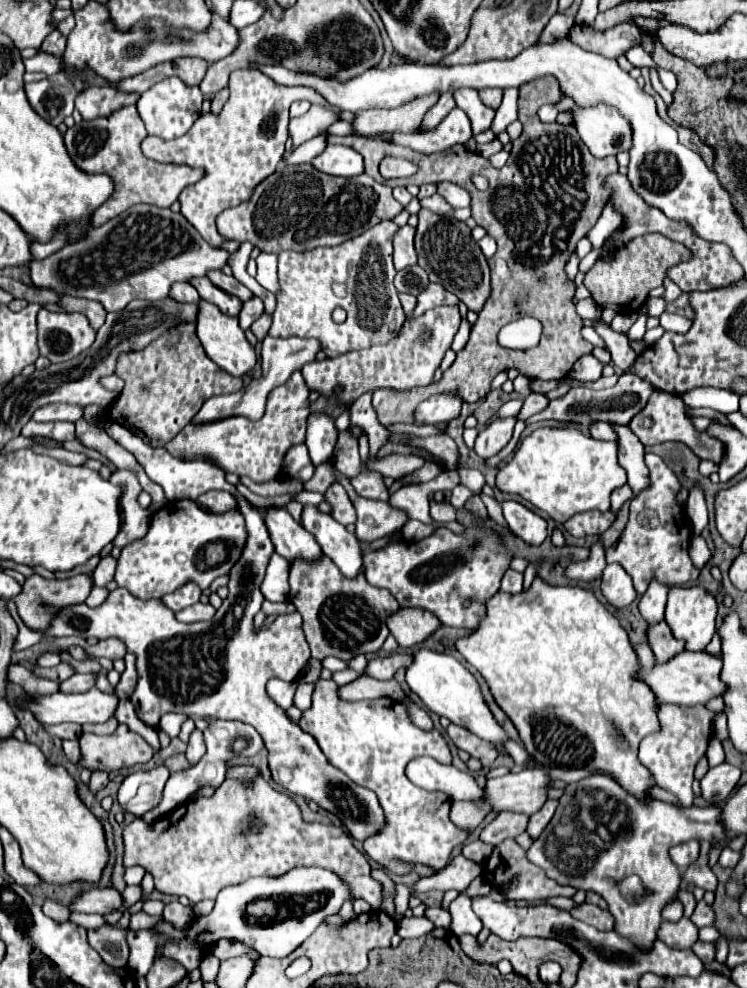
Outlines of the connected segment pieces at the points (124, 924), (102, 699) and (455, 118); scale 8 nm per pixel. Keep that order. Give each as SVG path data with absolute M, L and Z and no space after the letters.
M139 900L130 910L122 912L122 918L114 926L100 926L88 930L90 946L102 956L108 966L124 968L128 964L128 944L126 944L126 930L130 926L130 916L139 912L144 901Z
M88 690L82 694L64 694L56 692L50 696L28 696L26 700L18 698L12 710L28 710L42 724L60 724L60 722L106 722L114 716L118 698L114 694L104 694L100 690Z
M454 108L434 130L424 132L424 134L394 134L392 142L400 146L408 146L416 152L422 154L432 154L432 152L444 152L456 144L466 144L472 138L470 130L470 120L462 110Z

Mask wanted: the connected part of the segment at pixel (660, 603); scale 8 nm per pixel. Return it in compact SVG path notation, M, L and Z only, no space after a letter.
M652 580L646 594L640 596L640 614L644 616L644 620L650 622L660 622L664 620L664 606L666 606L666 596L668 596L670 586L660 584L658 580Z

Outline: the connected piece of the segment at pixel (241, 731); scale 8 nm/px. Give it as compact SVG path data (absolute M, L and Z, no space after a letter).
M214 720L212 724L208 724L208 728L204 730L204 744L206 744L206 754L202 756L202 760L188 770L176 772L170 776L170 782L166 782L166 790L164 790L164 798L162 798L162 806L158 806L158 810L146 814L146 822L152 822L154 818L168 814L170 810L174 810L176 806L180 806L186 798L190 798L194 794L194 790L198 786L204 784L212 784L212 786L220 786L224 782L224 764L236 756L254 756L264 748L264 742L260 738L260 734L252 728L246 726L244 722L232 722L232 720Z

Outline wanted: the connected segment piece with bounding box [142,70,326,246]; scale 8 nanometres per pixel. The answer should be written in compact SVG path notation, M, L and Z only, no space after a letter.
M234 70L230 76L230 98L220 116L202 114L182 138L144 138L142 152L146 158L172 158L174 164L204 168L204 178L186 186L178 202L184 218L212 246L220 246L224 242L216 230L216 216L226 208L246 202L254 186L276 170L288 140L288 108L292 102L303 99L309 100L312 105L326 104L324 98L318 98L310 88L278 86L260 70Z

